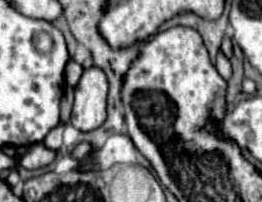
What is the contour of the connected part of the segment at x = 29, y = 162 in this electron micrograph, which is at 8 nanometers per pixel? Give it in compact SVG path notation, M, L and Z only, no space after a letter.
M34 144L30 146L28 154L20 160L20 166L26 170L38 170L38 168L48 166L54 158L56 158L56 150L44 148L44 144Z

